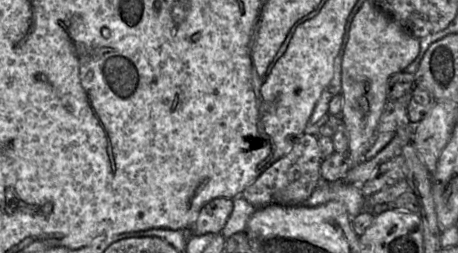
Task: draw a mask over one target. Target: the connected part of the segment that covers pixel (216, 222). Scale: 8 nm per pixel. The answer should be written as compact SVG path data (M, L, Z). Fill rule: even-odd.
M220 197L206 203L200 210L196 221L188 229L195 235L219 234L233 210L233 199Z

